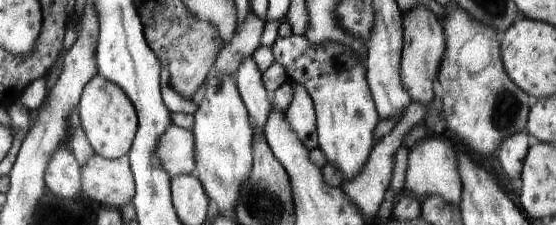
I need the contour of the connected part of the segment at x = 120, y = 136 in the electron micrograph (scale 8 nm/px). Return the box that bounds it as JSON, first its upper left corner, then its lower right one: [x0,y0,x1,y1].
[76,74,139,159]

